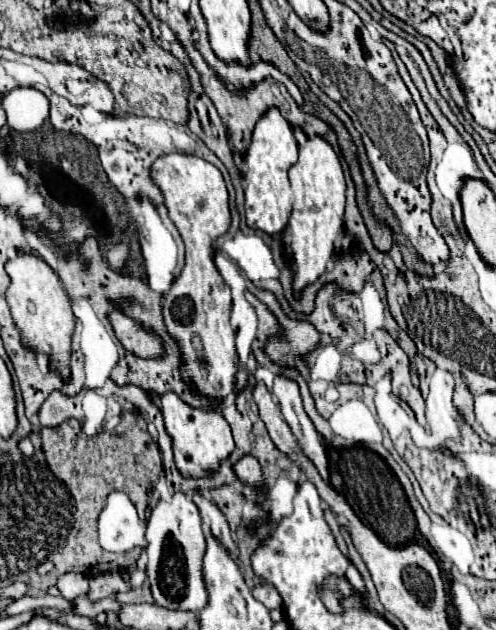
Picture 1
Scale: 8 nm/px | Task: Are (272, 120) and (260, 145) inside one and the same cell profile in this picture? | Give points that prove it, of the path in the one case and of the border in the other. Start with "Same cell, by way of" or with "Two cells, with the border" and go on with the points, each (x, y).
Same cell, by way of (274, 138)

